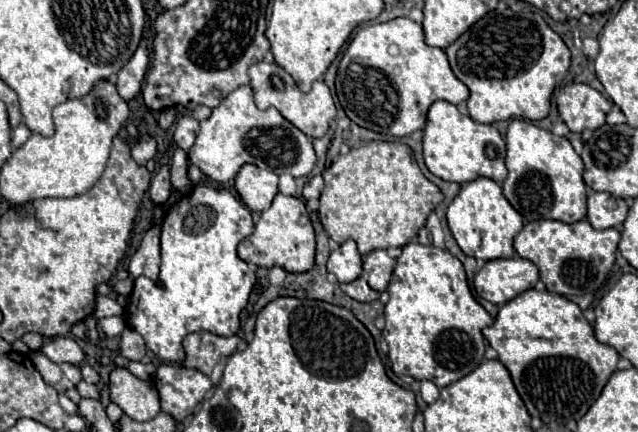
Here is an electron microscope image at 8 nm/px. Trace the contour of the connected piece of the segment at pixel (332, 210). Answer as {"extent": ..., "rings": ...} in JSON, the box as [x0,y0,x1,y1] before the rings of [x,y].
{"extent":[319,142,443,254],"rings":[[[367,142],[361,148],[351,148],[349,154],[339,156],[329,168],[325,168],[323,180],[325,188],[319,198],[319,220],[323,228],[337,244],[353,238],[361,254],[367,254],[375,248],[405,246],[413,240],[413,236],[417,236],[429,212],[433,212],[435,206],[443,200],[441,190],[419,170],[411,148],[401,142]]]}

